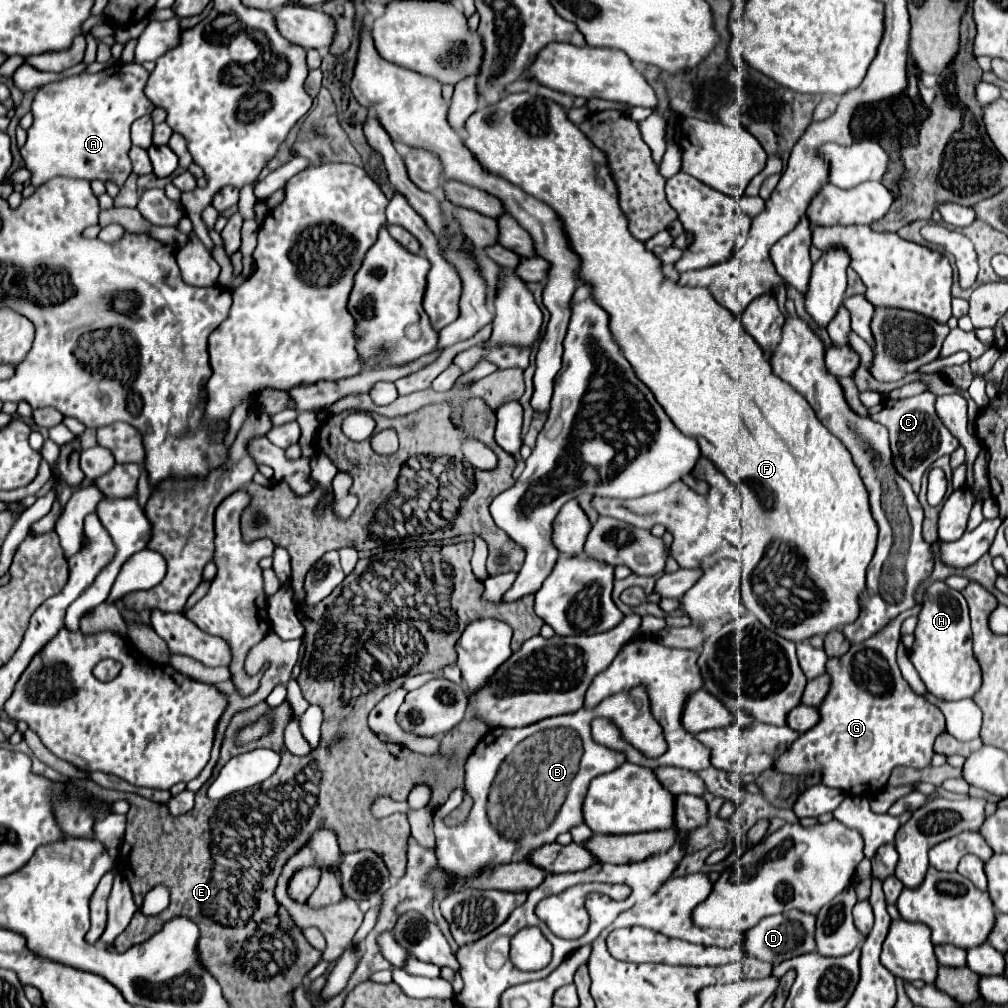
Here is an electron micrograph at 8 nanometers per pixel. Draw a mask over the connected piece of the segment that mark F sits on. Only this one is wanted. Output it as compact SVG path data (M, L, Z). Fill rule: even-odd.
M532 92L508 94L498 104L480 108L466 120L464 146L474 154L474 158L480 162L480 166L486 172L496 174L496 176L508 180L510 184L522 188L526 194L542 200L544 204L548 204L558 214L558 218L562 220L562 228L566 232L566 240L568 240L572 252L578 252L578 258L580 258L578 278L580 278L580 282L590 284L590 288L594 292L592 294L594 302L600 304L600 308L606 310L606 314L610 318L612 336L614 336L616 344L620 346L620 350L624 352L626 360L632 364L636 376L652 390L658 404L664 408L664 412L674 422L674 426L678 430L682 430L686 436L694 438L700 446L702 456L712 460L718 466L718 470L722 470L722 474L734 484L736 492L742 498L742 548L740 548L740 552L742 552L742 602L744 602L744 606L766 628L770 628L772 632L778 632L778 636L788 638L792 642L806 640L814 634L826 636L826 632L842 630L846 624L854 622L858 618L858 612L860 612L858 594L866 588L866 568L868 568L868 564L874 556L878 528L874 524L874 518L870 516L868 496L866 496L866 488L860 480L858 468L854 466L852 456L844 448L844 444L838 438L834 438L826 430L826 426L820 424L820 420L816 418L810 404L790 384L786 384L784 380L780 380L772 372L772 366L770 366L766 354L762 352L758 342L750 334L746 334L740 318L736 318L728 308L722 308L712 298L708 288L692 288L692 286L682 288L678 282L672 282L670 278L666 278L662 274L660 258L654 252L646 250L644 242L636 240L628 230L628 220L626 220L626 216L624 216L624 212L618 204L618 188L614 184L614 178L612 178L606 156L580 132L580 128L576 124L572 124L568 120L566 110L560 104L556 104L554 100L536 96Z

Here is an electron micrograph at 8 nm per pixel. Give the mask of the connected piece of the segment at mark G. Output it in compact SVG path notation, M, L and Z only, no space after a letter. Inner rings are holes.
M921 605L898 614L872 638L862 644L852 644L840 658L828 658L826 672L830 676L830 690L818 706L820 722L774 762L774 770L790 776L822 774L822 782L856 796L878 792L890 778L892 768L910 766L926 768L934 756L934 740L946 730L942 712L914 694L902 678L896 664L896 648L900 644L900 624L910 616L917 616Z

